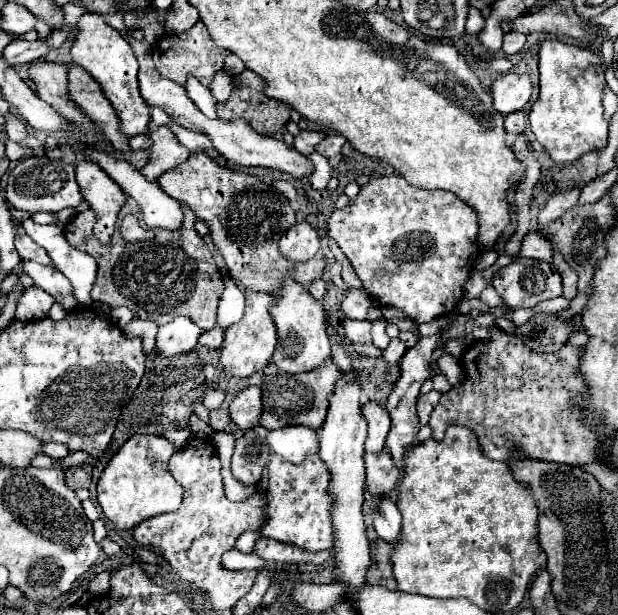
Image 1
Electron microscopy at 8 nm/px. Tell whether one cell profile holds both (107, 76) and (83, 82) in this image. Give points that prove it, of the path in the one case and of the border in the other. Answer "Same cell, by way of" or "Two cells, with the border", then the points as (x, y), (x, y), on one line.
Two cells, with the border (72, 64), (84, 68), (86, 72), (89, 72), (100, 83), (105, 97), (112, 103), (117, 117), (120, 117), (121, 133), (130, 137)

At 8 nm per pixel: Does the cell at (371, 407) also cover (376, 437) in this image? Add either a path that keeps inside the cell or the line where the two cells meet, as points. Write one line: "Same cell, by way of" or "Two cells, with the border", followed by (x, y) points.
Same cell, by way of (373, 422)

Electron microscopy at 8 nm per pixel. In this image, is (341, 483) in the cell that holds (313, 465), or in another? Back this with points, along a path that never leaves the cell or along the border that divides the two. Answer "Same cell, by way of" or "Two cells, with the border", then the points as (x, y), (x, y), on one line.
Two cells, with the border (318, 453), (325, 462), (325, 465), (328, 465), (331, 474), (330, 491), (333, 495), (332, 522), (333, 529), (336, 531), (336, 538)

